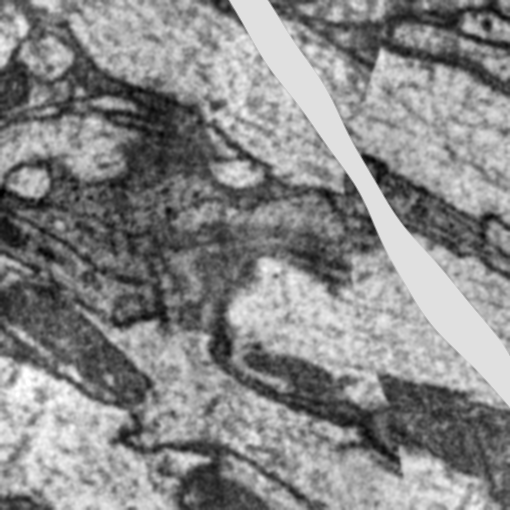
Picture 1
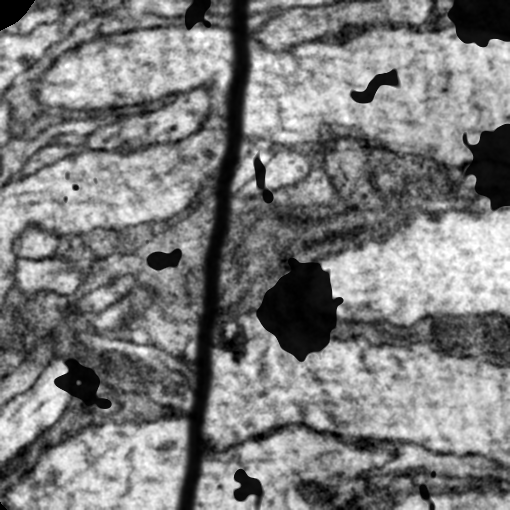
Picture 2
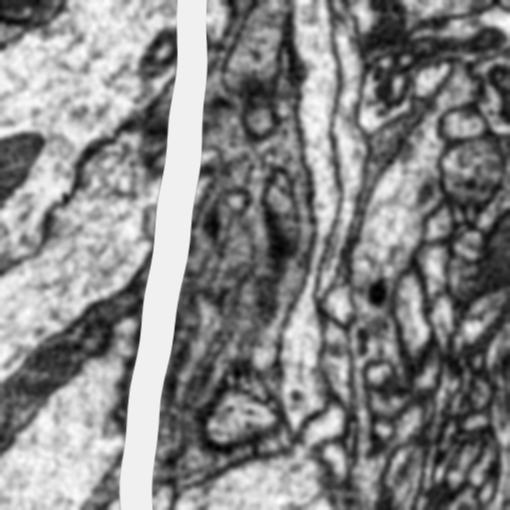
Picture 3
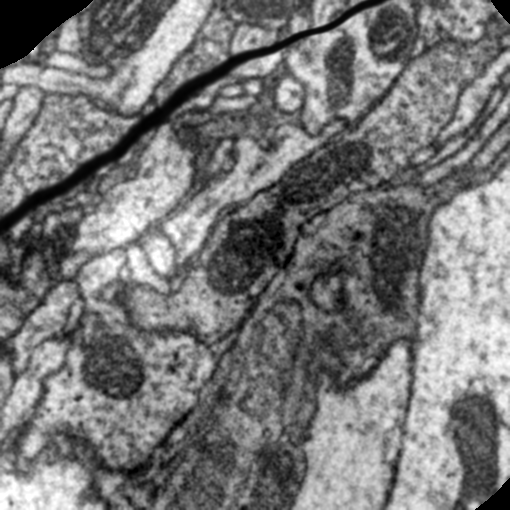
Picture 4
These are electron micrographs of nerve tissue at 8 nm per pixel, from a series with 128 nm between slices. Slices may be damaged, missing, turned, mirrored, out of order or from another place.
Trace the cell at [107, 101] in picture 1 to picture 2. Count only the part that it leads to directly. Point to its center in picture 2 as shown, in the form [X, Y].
[178, 118]

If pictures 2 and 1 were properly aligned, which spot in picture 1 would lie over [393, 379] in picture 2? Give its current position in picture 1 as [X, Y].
[336, 449]

